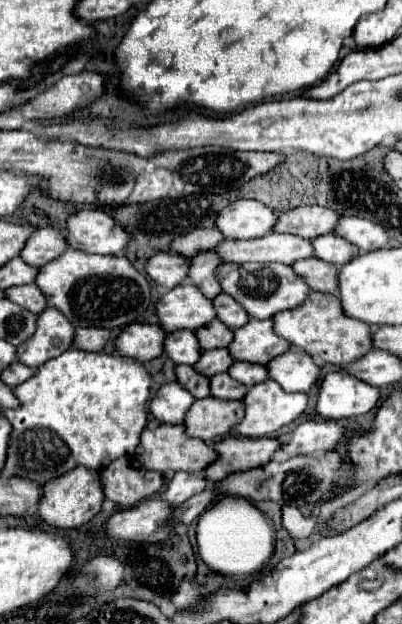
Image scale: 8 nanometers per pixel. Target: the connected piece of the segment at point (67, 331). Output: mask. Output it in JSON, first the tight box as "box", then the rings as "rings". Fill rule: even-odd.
{"box":[18,306,74,368],"rings":[[[52,306],[38,316],[38,328],[34,338],[18,346],[18,360],[30,368],[38,368],[44,362],[60,356],[74,344],[74,326],[60,310]]]}

